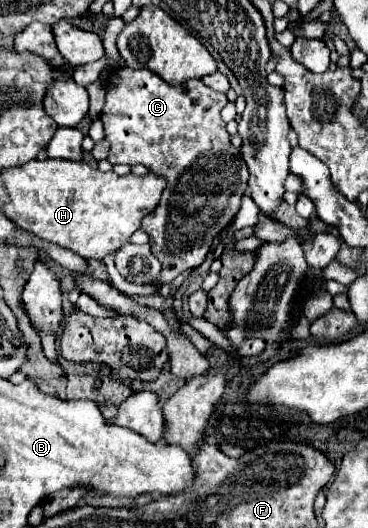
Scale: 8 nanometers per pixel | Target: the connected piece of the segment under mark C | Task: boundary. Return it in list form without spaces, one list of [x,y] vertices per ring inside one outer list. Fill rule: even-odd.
[[[129,67],[115,69],[107,77],[107,97],[99,119],[105,127],[105,139],[111,143],[107,155],[109,163],[143,163],[151,173],[163,175],[167,179],[167,187],[157,211],[147,215],[141,227],[151,239],[149,245],[153,255],[161,261],[161,275],[157,277],[157,283],[153,283],[155,287],[169,285],[183,271],[199,267],[207,257],[213,239],[231,225],[241,207],[241,197],[247,191],[249,169],[245,167],[241,151],[229,143],[229,133],[219,115],[225,103],[225,95],[215,93],[203,85],[201,79],[189,79],[187,83],[173,87],[147,69],[131,71]]]

